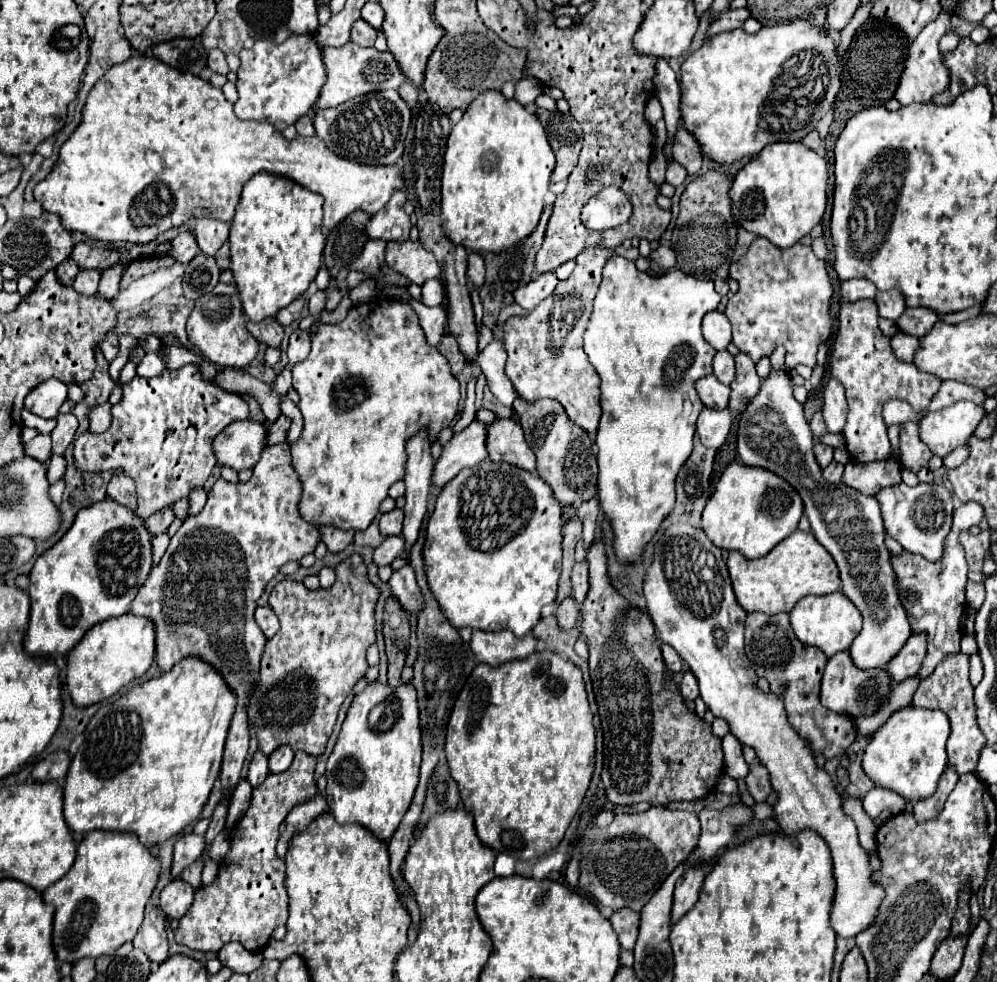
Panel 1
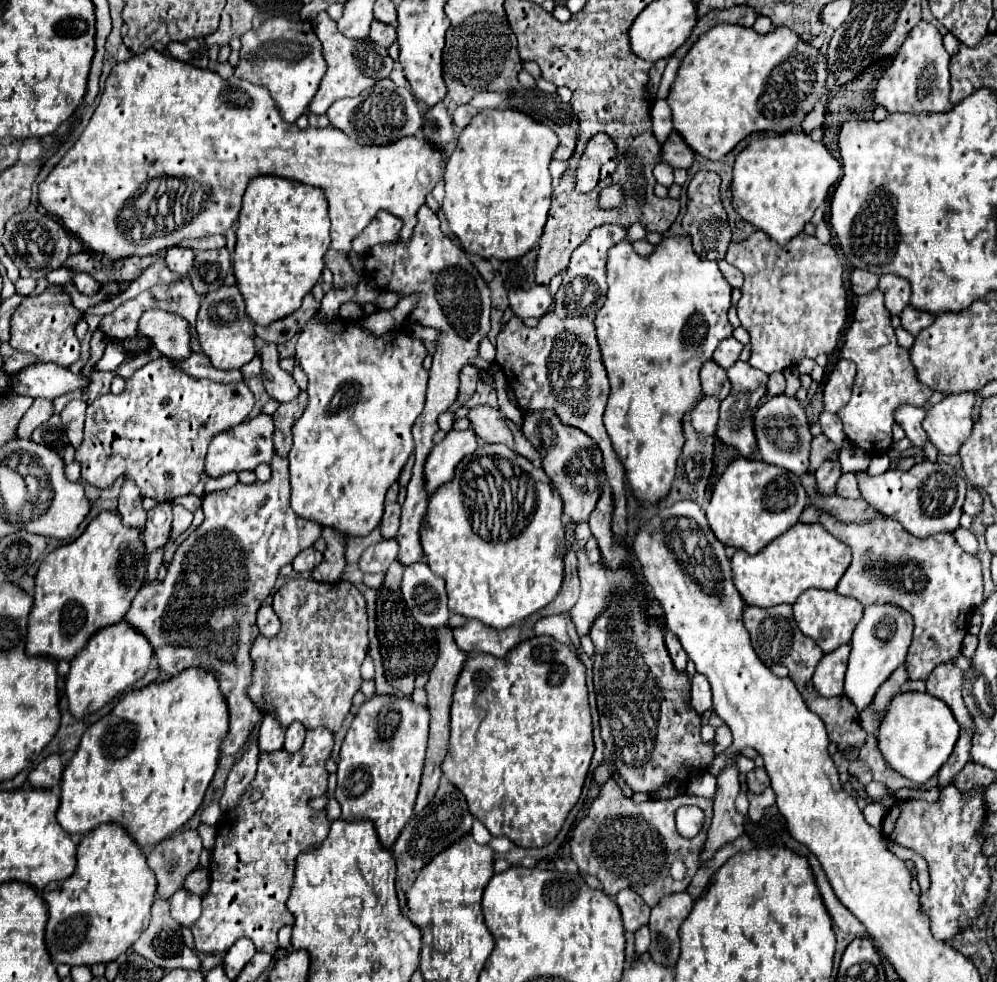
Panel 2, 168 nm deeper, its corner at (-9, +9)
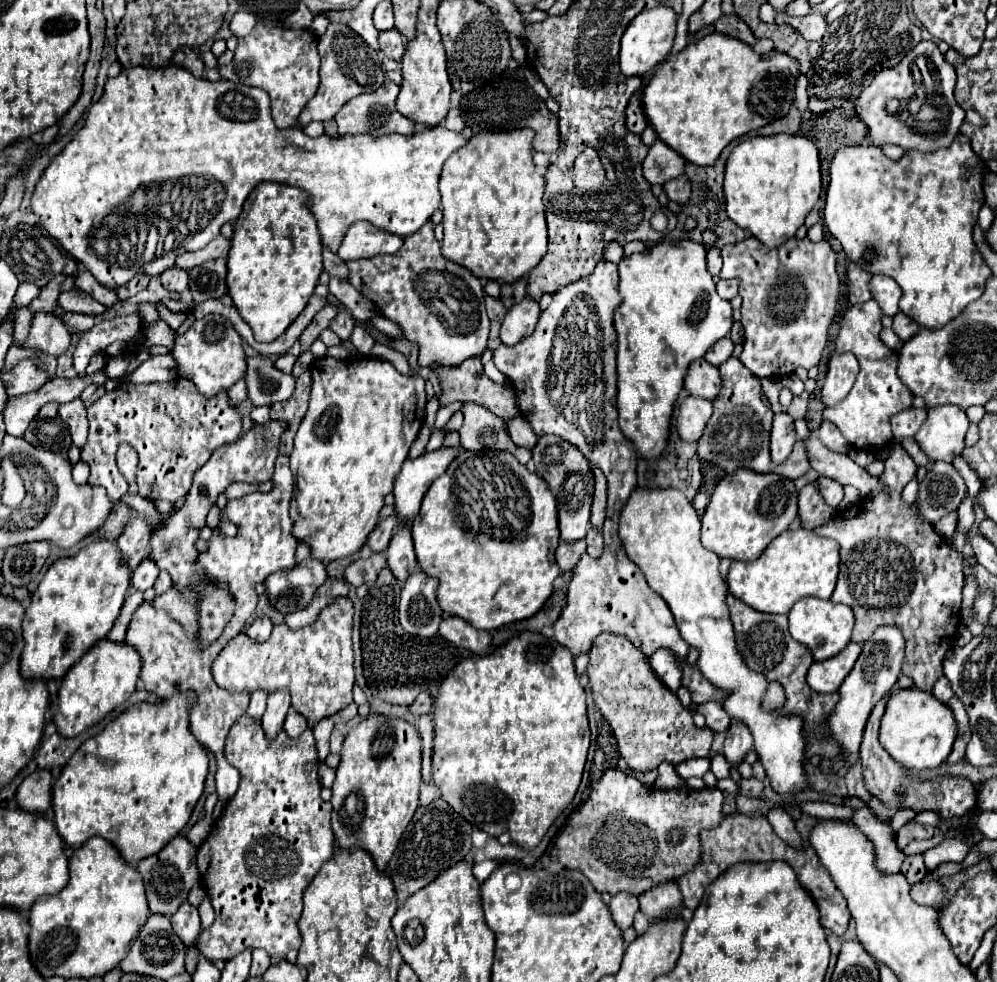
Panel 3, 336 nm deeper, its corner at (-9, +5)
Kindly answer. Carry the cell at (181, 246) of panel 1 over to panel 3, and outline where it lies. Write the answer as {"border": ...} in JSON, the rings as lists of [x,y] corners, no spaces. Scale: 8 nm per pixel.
{"border":[[[172,266],[166,272],[162,272],[162,284],[168,290],[182,292],[182,290],[188,288],[188,272],[182,270],[182,268],[178,268],[178,266]]]}

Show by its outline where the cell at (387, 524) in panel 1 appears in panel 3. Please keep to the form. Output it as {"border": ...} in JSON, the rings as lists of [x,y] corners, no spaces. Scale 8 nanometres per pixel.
{"border":[[[390,516],[390,518],[384,518],[378,522],[378,526],[372,530],[372,534],[368,536],[368,542],[366,542],[372,548],[372,552],[384,552],[388,548],[396,526],[398,526],[396,516]]]}

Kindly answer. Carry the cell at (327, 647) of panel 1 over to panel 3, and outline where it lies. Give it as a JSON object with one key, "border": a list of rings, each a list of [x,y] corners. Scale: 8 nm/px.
{"border":[[[340,596],[318,614],[316,622],[304,628],[292,630],[286,624],[274,626],[272,638],[268,638],[264,644],[254,642],[242,632],[232,638],[232,642],[216,658],[212,666],[216,684],[230,692],[248,694],[256,690],[288,690],[292,696],[292,708],[308,720],[310,728],[314,728],[320,720],[336,714],[352,702],[352,618],[352,600],[348,596]]]}

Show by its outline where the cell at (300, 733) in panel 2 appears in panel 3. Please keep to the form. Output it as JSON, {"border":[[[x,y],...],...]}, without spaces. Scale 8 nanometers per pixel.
{"border":[[[290,708],[288,718],[286,718],[286,722],[284,722],[284,732],[286,732],[290,738],[298,738],[306,728],[308,728],[308,724],[306,724],[306,720],[302,718],[302,714],[296,714],[296,712]]]}

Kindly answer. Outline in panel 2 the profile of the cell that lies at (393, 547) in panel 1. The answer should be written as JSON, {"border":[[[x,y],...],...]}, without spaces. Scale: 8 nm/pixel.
{"border":[[[382,540],[374,546],[368,546],[360,560],[358,568],[362,572],[386,572],[386,568],[396,560],[398,556],[398,542],[396,540]]]}

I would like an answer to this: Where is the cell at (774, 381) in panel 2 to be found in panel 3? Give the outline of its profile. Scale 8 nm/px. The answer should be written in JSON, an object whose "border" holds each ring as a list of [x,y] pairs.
{"border":[[[764,378],[762,380],[762,390],[764,390],[774,414],[782,412],[782,406],[780,400],[778,400],[778,394],[782,390],[782,382],[778,378]]]}

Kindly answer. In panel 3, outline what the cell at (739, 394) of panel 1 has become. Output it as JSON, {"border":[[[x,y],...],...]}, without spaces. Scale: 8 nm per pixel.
{"border":[[[730,358],[720,366],[722,374],[722,390],[716,396],[714,414],[704,430],[704,436],[698,442],[700,460],[708,460],[716,466],[722,466],[726,472],[734,472],[736,468],[750,468],[754,472],[772,472],[772,460],[768,454],[770,442],[770,426],[774,412],[762,400],[760,380],[746,370],[746,366],[738,358]]]}

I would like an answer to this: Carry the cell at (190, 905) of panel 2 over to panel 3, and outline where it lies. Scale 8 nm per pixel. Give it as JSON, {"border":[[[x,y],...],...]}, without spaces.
{"border":[[[182,902],[182,906],[170,916],[172,928],[176,930],[176,934],[180,936],[180,940],[188,946],[196,940],[198,932],[200,932],[200,916],[198,916],[198,908]]]}

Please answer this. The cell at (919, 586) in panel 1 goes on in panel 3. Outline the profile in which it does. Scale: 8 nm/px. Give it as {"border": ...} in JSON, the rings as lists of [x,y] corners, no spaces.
{"border":[[[892,442],[888,458],[884,462],[886,470],[880,476],[882,484],[888,486],[888,494],[876,496],[876,500],[858,500],[850,510],[838,512],[830,522],[814,528],[818,536],[834,538],[840,544],[840,574],[838,584],[832,594],[832,602],[846,604],[854,610],[856,626],[852,632],[854,642],[864,642],[870,638],[874,626],[896,624],[902,628],[906,638],[906,656],[902,662],[902,674],[914,680],[914,688],[932,690],[934,682],[942,676],[942,664],[948,650],[954,646],[958,636],[956,628],[960,622],[962,604],[962,582],[964,582],[964,556],[956,552],[928,522],[916,518],[916,508],[902,502],[902,488],[914,478],[916,464],[906,454],[900,442]]]}

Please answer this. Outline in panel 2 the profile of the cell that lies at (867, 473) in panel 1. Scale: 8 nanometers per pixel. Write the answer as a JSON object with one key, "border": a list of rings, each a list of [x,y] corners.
{"border":[[[852,472],[844,474],[844,476],[838,480],[836,494],[842,496],[842,498],[860,498],[860,490],[858,490],[858,484],[856,484],[856,476],[854,476]]]}

